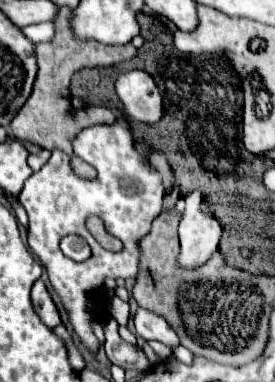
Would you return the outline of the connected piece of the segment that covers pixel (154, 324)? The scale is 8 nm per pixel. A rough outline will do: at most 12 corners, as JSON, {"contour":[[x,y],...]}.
{"contour":[[138,309],[136,333],[170,349],[180,345],[176,331],[156,313]]}

